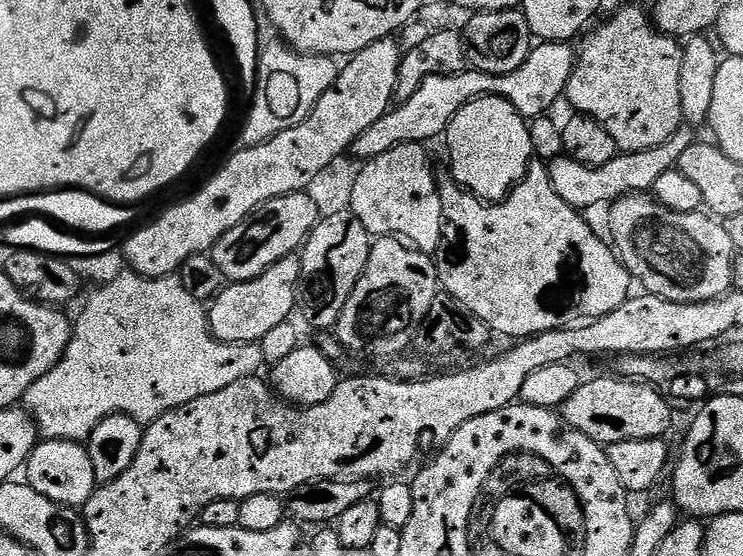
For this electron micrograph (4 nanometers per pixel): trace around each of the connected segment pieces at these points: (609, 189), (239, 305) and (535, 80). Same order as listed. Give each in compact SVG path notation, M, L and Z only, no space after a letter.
M683 124L662 146L652 147L646 151L619 153L606 165L598 168L588 167L582 162L574 162L574 158L561 154L555 160L547 161L554 194L558 194L558 198L562 198L562 202L566 202L571 208L585 210L584 208L613 203L629 194L651 191L654 182L662 174L673 171L683 151L696 142L694 132L695 129L691 125Z
M293 254L274 262L261 276L253 280L229 283L220 289L216 299L207 309L208 329L222 342L254 344L274 326L282 326L293 315L298 304L300 287L300 257Z
M543 41L533 47L522 66L508 75L490 75L473 68L450 75L430 75L422 82L422 86L418 86L418 90L414 90L414 94L410 94L410 98L399 101L352 143L351 155L356 155L360 162L367 162L378 158L378 154L386 154L386 150L394 146L427 145L428 140L435 136L443 137L454 114L458 114L462 106L477 96L501 96L529 122L540 116L548 116L551 108L567 93L576 57L575 49L571 48L565 41Z

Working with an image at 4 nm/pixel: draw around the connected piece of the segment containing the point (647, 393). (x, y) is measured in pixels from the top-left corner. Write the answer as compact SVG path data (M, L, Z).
M611 375L600 376L597 380L585 379L580 383L574 394L558 408L564 423L578 430L578 434L586 434L586 438L601 446L667 437L668 427L672 424L673 408L668 397L650 384Z

